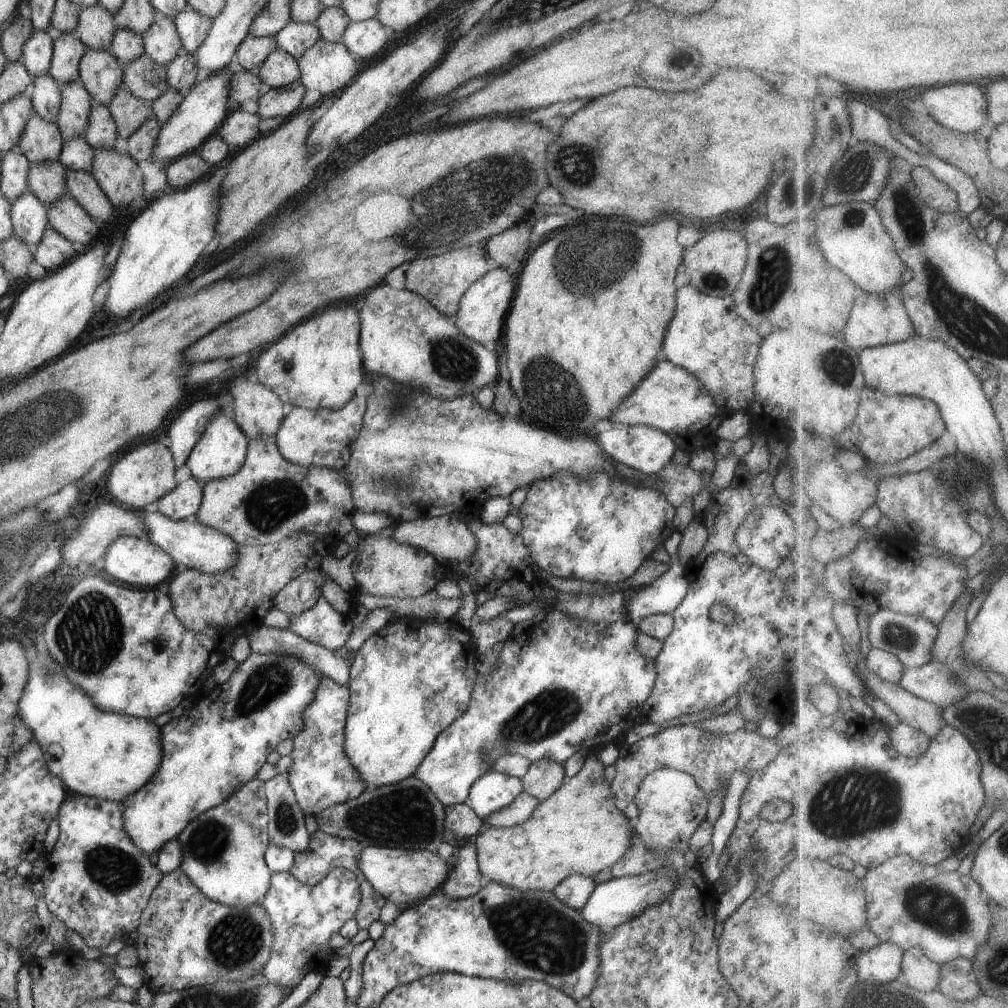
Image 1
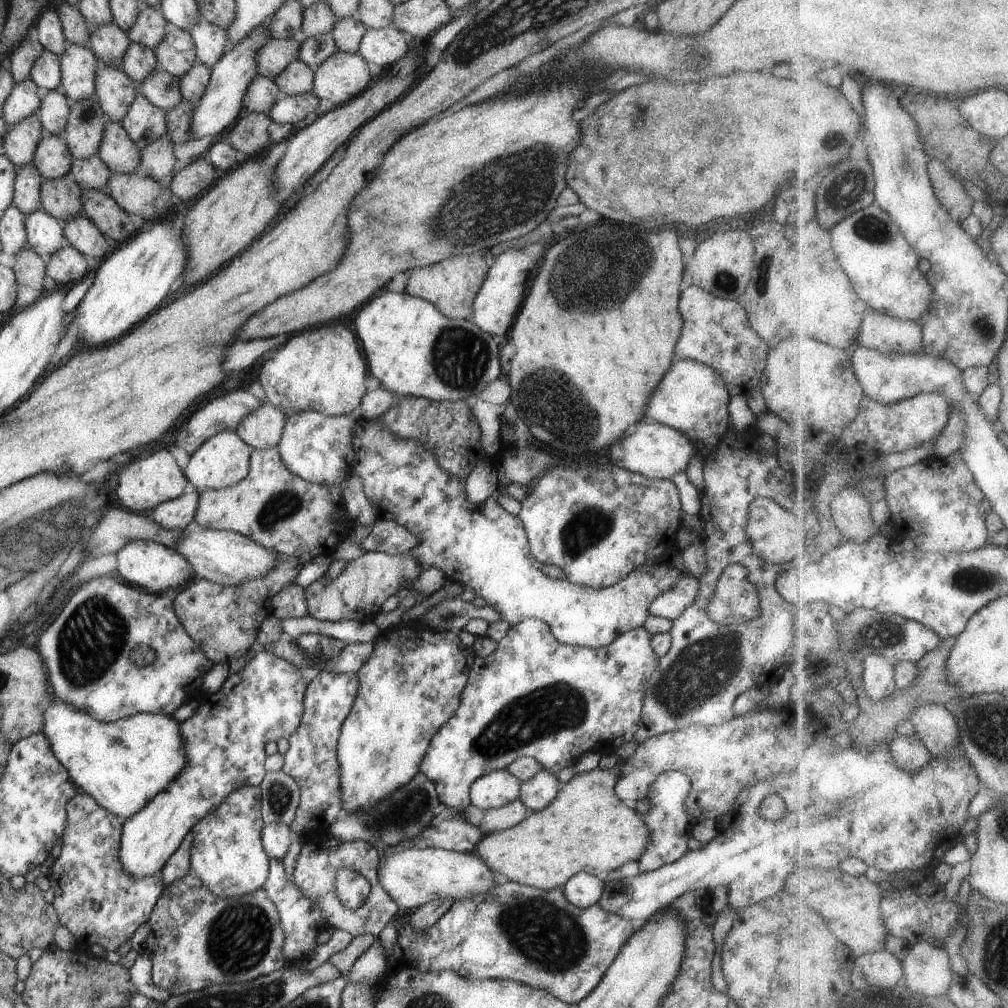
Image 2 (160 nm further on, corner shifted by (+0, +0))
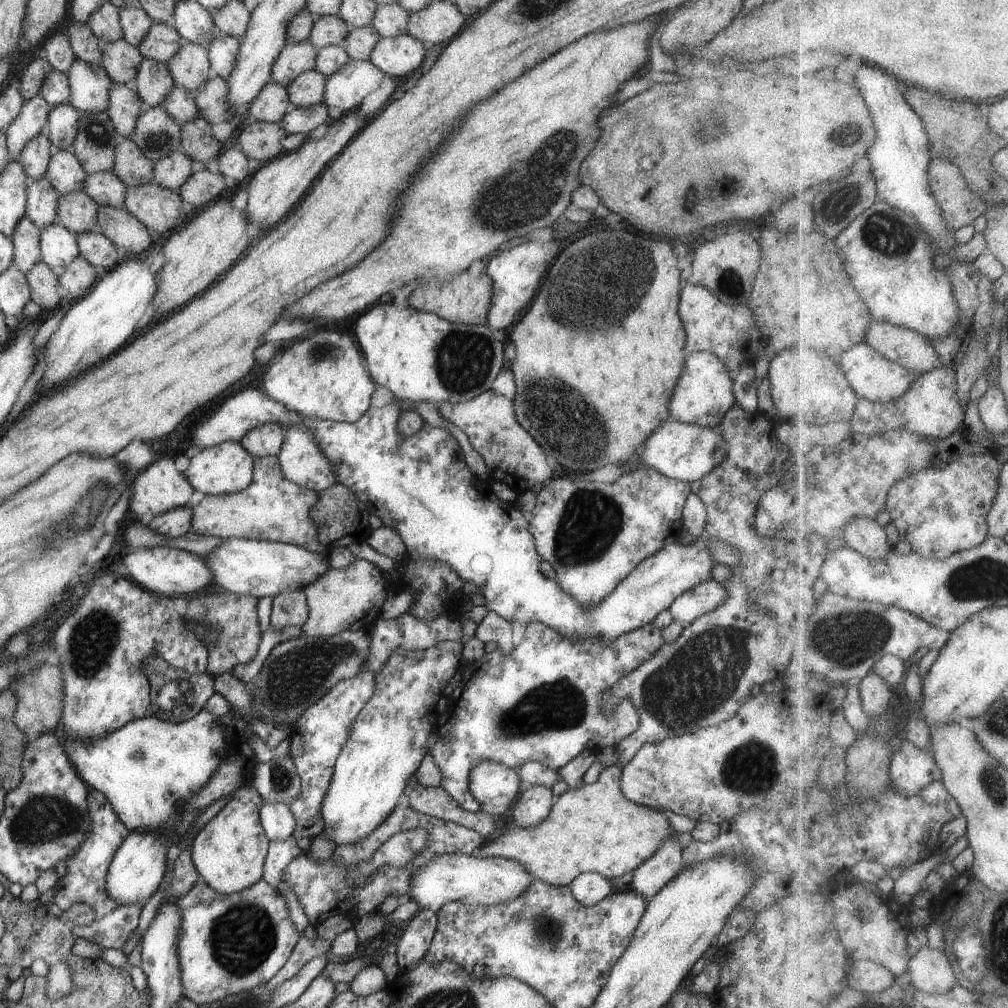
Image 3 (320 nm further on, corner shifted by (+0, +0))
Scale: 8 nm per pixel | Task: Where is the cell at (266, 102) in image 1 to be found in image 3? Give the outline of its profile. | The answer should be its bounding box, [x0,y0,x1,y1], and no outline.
[280,102,330,138]

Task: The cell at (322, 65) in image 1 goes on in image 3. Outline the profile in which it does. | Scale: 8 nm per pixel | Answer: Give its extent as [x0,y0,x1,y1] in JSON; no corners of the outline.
[323,59,384,114]

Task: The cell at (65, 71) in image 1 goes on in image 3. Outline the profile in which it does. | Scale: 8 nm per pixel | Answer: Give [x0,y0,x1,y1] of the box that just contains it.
[66,59,113,114]

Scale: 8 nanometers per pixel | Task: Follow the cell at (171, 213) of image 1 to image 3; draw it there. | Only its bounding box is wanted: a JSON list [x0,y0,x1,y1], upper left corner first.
[37,260,156,390]

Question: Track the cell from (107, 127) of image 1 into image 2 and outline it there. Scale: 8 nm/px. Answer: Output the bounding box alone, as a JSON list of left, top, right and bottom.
[97,120,141,174]

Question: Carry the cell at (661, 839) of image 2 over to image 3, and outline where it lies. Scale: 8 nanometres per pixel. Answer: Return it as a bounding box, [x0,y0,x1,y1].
[630,839,683,901]

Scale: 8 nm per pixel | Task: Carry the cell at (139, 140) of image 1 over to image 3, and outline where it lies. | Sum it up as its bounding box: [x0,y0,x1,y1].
[153,150,192,191]

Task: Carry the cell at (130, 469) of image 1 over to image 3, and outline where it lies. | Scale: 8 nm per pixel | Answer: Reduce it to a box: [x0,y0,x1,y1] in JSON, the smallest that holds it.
[129,458,194,516]

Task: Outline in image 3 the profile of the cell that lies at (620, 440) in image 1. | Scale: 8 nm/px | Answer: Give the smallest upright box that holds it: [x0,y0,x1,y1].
[640,418,727,481]

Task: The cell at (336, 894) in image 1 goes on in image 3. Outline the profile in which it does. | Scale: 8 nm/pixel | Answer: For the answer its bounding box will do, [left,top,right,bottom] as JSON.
[263,836,302,889]

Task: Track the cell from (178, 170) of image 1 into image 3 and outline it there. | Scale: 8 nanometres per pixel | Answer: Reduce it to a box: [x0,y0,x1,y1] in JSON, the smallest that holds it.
[179,168,228,208]

